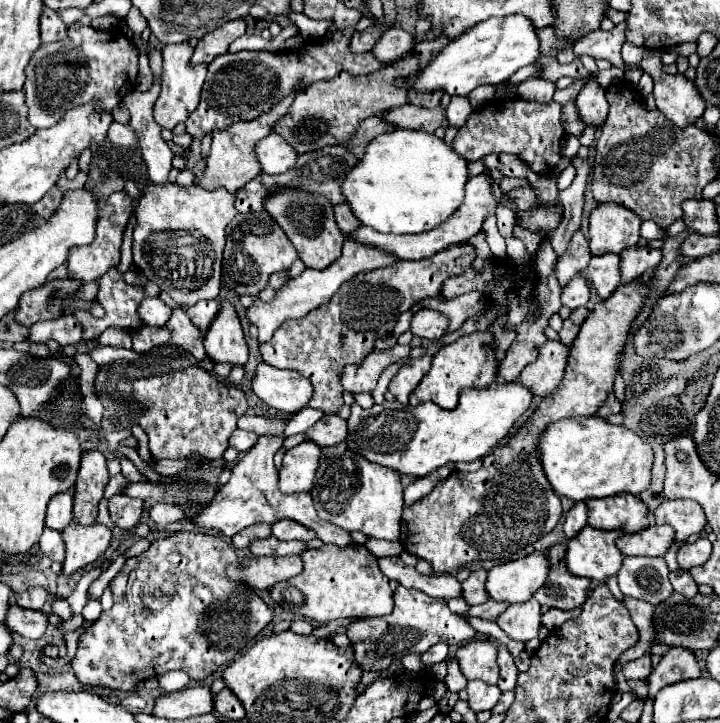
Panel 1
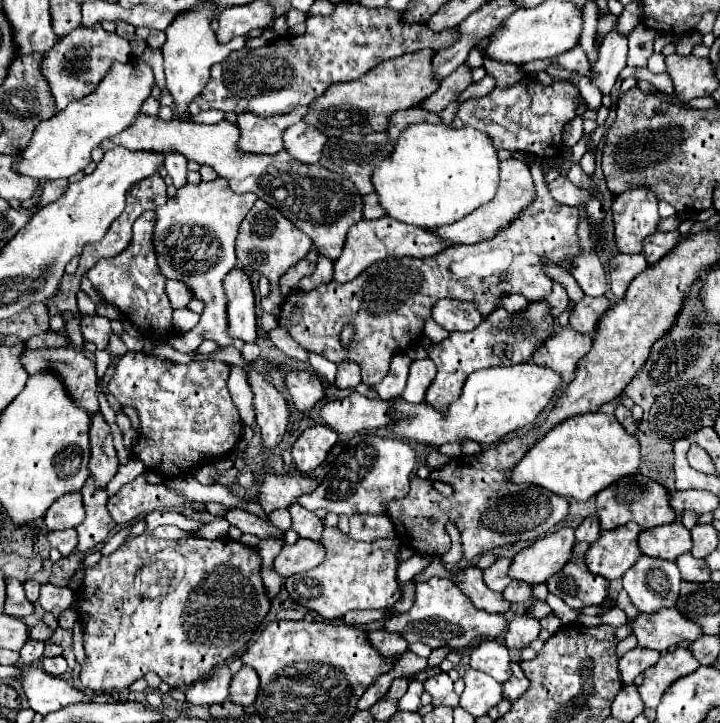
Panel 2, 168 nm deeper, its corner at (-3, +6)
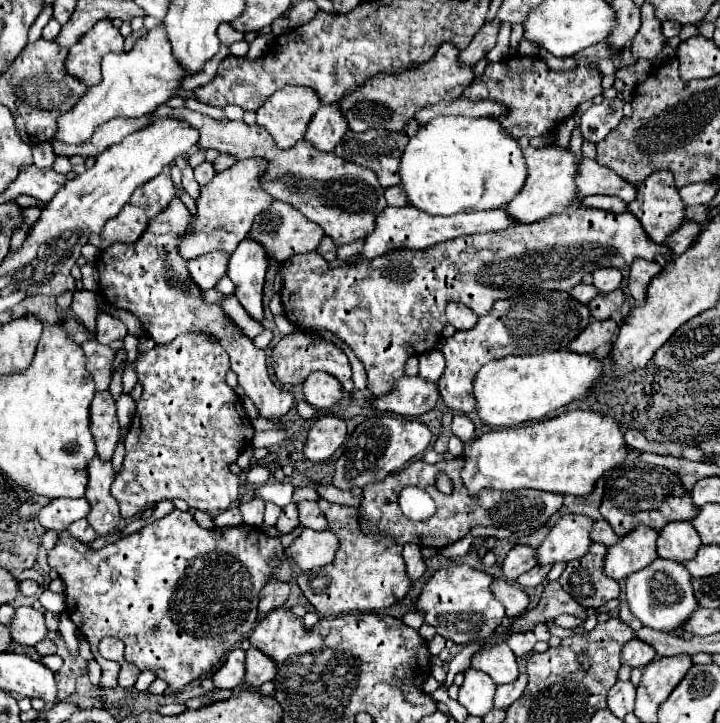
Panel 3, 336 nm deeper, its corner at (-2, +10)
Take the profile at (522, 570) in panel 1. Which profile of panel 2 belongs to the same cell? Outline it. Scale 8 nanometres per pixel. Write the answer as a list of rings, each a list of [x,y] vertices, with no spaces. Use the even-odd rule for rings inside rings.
[[[563,526],[547,534],[529,548],[523,548],[513,558],[509,576],[529,584],[545,582],[551,578],[551,574],[557,574],[569,562],[575,542],[575,528],[571,526]]]

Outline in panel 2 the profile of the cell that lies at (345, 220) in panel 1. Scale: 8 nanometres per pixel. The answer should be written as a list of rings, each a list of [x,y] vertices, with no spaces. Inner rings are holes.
[[[375,192],[373,194],[367,194],[365,196],[365,218],[367,220],[373,220],[373,218],[379,218],[379,216],[383,216],[383,208],[379,206],[377,194]]]

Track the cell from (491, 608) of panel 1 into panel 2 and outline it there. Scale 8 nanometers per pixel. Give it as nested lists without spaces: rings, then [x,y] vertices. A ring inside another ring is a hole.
[[[511,582],[503,596],[509,600],[509,602],[527,602],[533,598],[533,586],[527,586],[527,582]]]

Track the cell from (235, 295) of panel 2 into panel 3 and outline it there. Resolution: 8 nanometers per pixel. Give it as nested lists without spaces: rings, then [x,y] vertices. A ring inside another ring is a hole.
[[[244,238],[234,254],[228,260],[228,278],[236,284],[234,296],[240,300],[242,308],[248,312],[250,318],[262,322],[262,286],[264,274],[268,268],[268,258],[262,246]]]

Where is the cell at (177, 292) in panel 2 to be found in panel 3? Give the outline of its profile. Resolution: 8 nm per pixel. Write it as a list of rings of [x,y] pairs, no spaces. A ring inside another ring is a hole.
[[[206,254],[186,264],[190,280],[204,292],[210,290],[226,274],[226,254]]]

